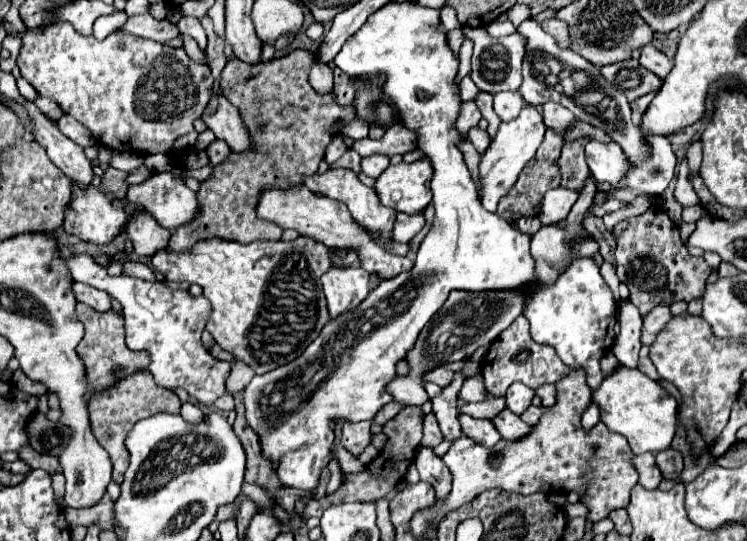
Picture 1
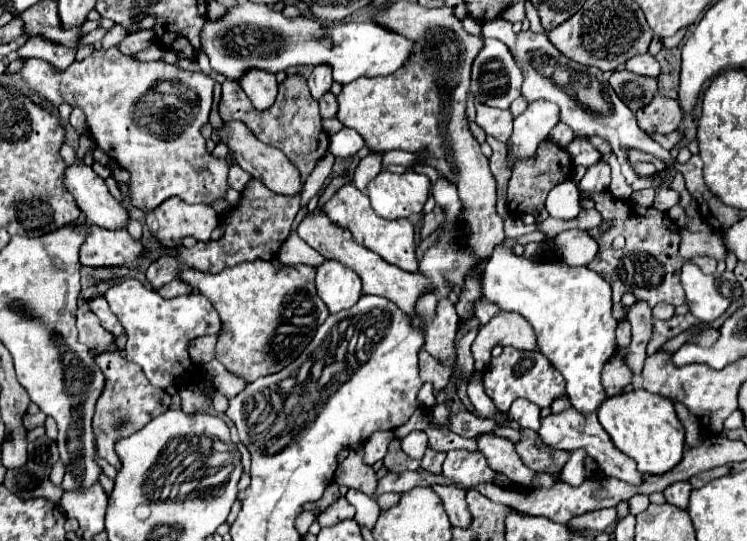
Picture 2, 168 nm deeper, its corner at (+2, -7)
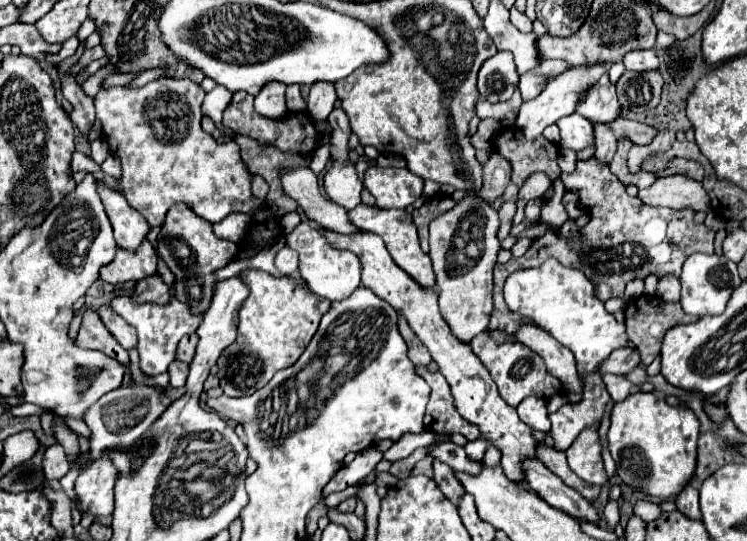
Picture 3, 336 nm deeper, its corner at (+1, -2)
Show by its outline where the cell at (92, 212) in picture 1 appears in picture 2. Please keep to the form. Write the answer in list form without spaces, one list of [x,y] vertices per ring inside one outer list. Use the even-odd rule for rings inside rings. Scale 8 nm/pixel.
[[[78,219],[74,223],[74,231],[80,231],[80,235],[84,235],[84,243],[80,247],[80,263],[88,267],[134,267],[142,253],[142,243],[132,239],[126,229],[108,231],[104,227],[88,225],[86,219]]]

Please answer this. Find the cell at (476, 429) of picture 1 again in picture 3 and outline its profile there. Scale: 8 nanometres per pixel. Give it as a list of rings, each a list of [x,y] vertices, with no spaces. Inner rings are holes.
[[[525,460],[523,462],[525,476],[529,488],[541,496],[549,506],[573,516],[581,518],[593,524],[599,524],[599,512],[597,508],[585,500],[577,490],[569,488],[561,478],[557,478],[551,470],[547,470],[539,460]]]

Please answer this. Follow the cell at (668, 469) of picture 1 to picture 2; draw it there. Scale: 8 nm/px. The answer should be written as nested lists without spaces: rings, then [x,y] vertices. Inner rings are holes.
[[[676,481],[676,483],[672,483],[672,485],[668,485],[668,487],[664,489],[664,497],[666,497],[668,503],[686,509],[690,491],[692,491],[692,485],[690,485],[688,481]]]

